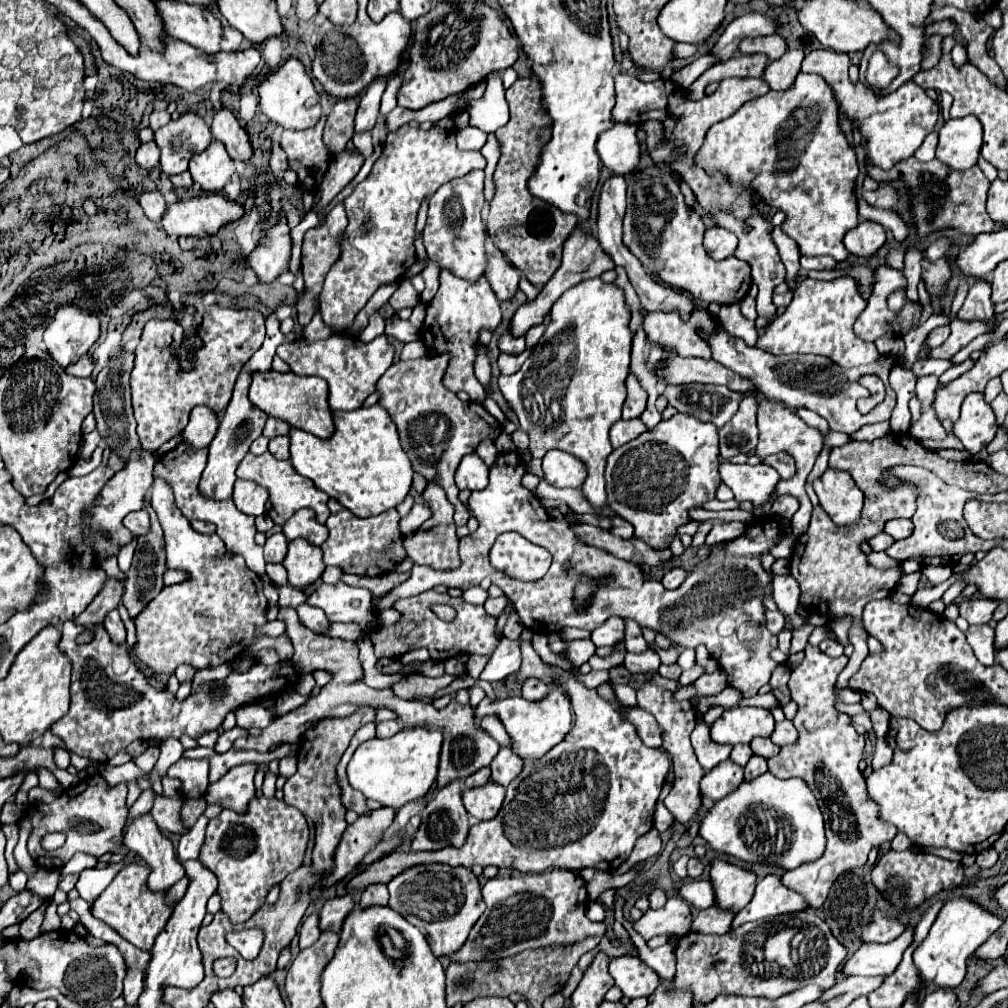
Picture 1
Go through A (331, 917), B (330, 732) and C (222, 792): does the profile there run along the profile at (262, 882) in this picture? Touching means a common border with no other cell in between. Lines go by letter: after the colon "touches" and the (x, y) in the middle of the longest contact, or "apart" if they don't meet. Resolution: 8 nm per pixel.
A: apart
B: touches (295, 807)
C: touches (239, 811)

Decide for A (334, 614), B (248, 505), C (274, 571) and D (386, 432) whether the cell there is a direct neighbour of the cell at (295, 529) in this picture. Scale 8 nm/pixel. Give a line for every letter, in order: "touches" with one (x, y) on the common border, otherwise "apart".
A: apart
B: apart
C: apart
D: apart

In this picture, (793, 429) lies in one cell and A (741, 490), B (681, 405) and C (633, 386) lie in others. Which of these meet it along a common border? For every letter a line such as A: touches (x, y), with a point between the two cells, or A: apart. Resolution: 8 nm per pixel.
A: touches (770, 496)
B: apart
C: apart

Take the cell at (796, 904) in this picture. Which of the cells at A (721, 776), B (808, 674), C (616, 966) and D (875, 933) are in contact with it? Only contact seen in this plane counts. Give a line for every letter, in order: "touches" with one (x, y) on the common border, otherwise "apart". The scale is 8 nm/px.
A: apart
B: touches (794, 890)
C: apart
D: apart

